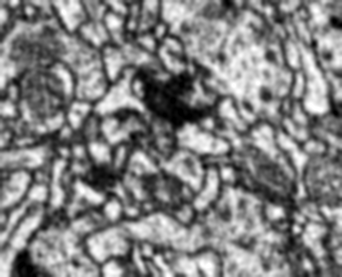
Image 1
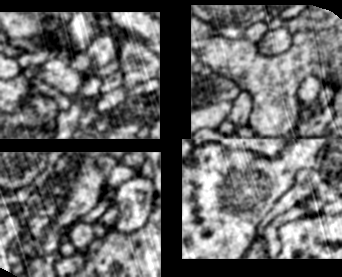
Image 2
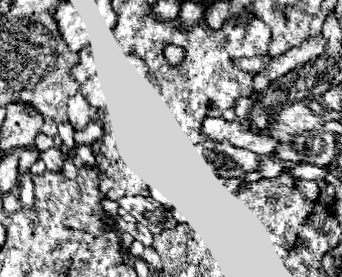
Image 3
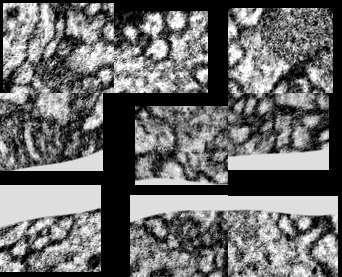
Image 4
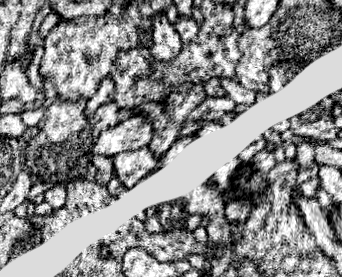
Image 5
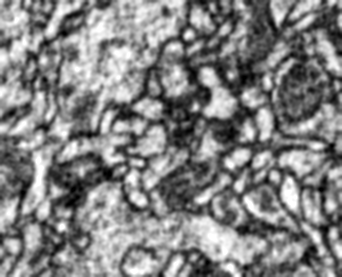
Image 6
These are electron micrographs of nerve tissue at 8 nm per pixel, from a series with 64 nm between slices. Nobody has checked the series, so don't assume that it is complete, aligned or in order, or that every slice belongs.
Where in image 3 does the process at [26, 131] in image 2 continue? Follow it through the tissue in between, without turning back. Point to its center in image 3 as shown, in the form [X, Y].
[18, 130]

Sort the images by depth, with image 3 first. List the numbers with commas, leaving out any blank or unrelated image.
3, 4, 5, 1, 6, 2

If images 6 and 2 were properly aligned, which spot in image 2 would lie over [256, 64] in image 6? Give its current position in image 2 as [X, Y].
[54, 185]

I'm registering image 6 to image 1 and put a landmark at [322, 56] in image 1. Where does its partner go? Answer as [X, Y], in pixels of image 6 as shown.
[18, 64]

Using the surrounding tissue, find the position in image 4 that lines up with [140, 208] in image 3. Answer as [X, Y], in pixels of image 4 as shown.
[197, 220]

